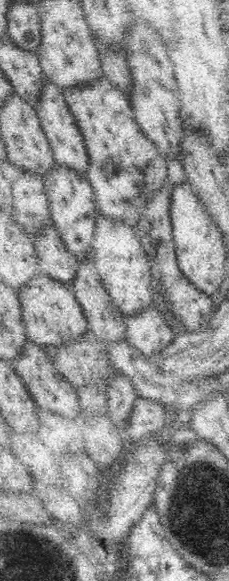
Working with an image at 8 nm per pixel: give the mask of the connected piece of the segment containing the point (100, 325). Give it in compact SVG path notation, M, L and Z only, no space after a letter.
M86 257L86 259L78 259L76 277L69 283L72 285L77 303L82 307L83 313L86 316L88 327L95 335L99 345L106 341L124 341L126 333L126 315L113 306L111 299L108 297L108 292L104 289L100 274L98 270L96 270L92 258Z

